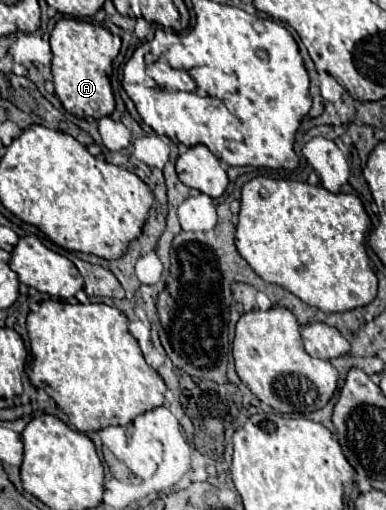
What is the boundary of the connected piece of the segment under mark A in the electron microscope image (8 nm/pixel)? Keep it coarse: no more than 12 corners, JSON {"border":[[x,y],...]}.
{"border":[[64,16],[51,32],[53,84],[77,118],[115,110],[121,39]]}

